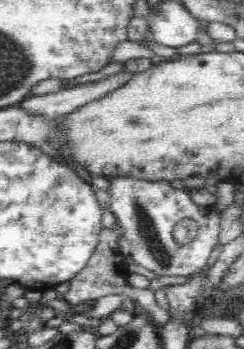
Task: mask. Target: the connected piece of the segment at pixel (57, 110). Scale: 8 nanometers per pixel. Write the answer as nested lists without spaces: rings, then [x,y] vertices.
[[[122,70],[96,82],[73,86],[72,88],[63,87],[61,90],[49,92],[42,96],[29,96],[24,98],[25,101],[19,106],[29,110],[29,113],[43,114],[46,118],[57,120],[57,117],[65,117],[65,115],[81,109],[85,103],[103,99],[105,95],[123,87],[131,77],[131,72]]]

